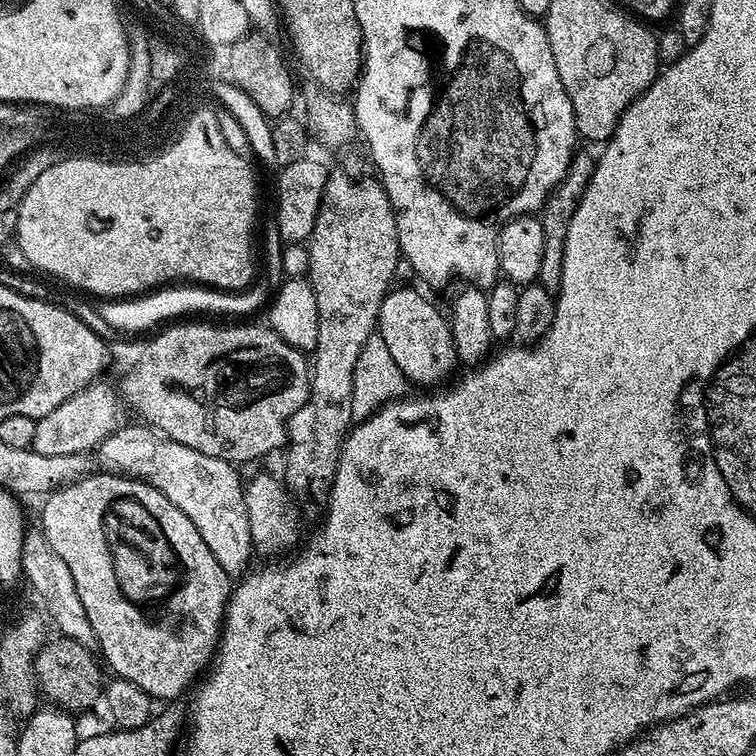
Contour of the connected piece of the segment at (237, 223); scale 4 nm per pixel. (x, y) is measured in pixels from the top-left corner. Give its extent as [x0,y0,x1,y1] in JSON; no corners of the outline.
[16,111,258,298]

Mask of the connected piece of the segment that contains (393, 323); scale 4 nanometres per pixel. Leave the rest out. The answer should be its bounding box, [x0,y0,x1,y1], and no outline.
[376,287,458,385]

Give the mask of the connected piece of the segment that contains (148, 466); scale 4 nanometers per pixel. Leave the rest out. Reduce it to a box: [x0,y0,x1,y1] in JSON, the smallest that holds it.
[98,423,254,577]

